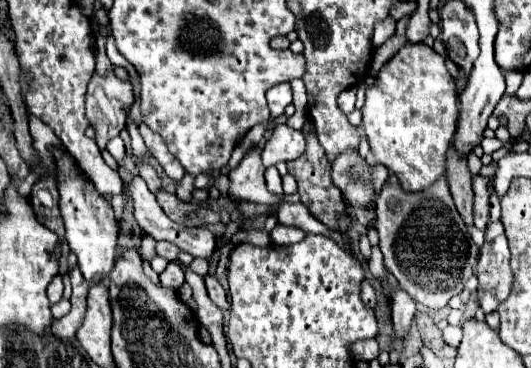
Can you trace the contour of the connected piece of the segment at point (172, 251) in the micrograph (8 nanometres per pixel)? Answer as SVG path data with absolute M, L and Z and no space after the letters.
M158 243L156 245L156 253L166 257L168 261L174 261L180 255L180 249L176 245L170 245L170 243Z

